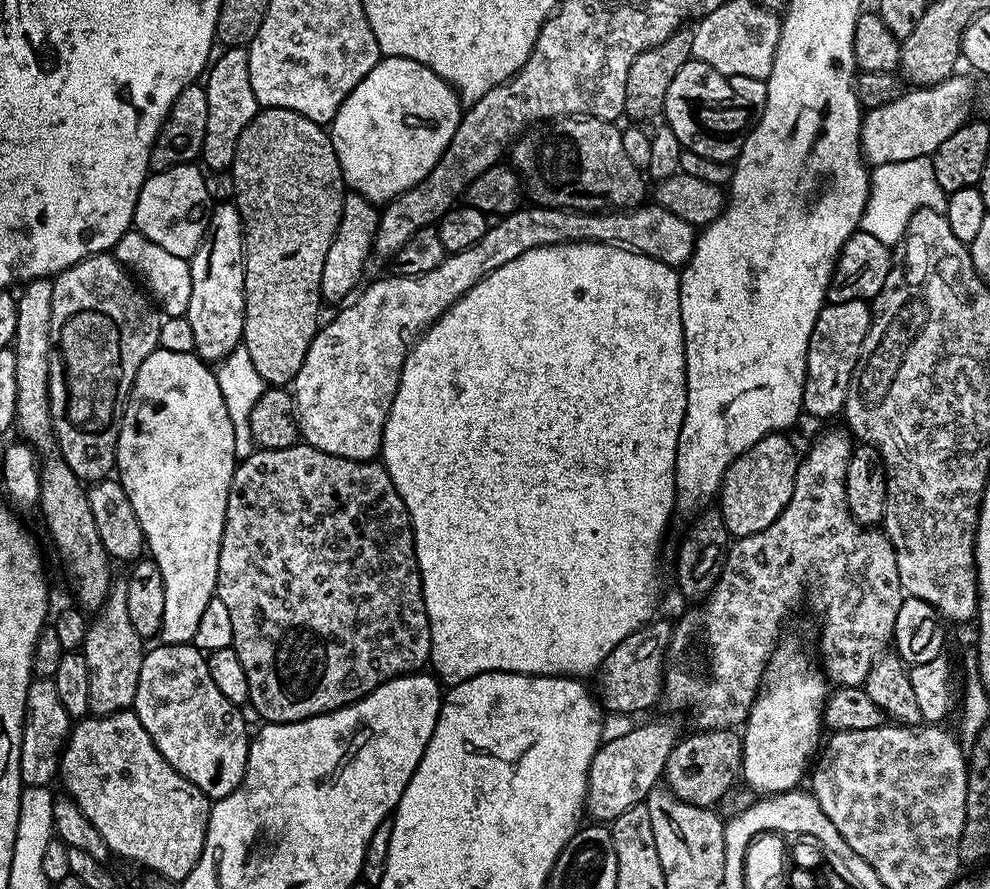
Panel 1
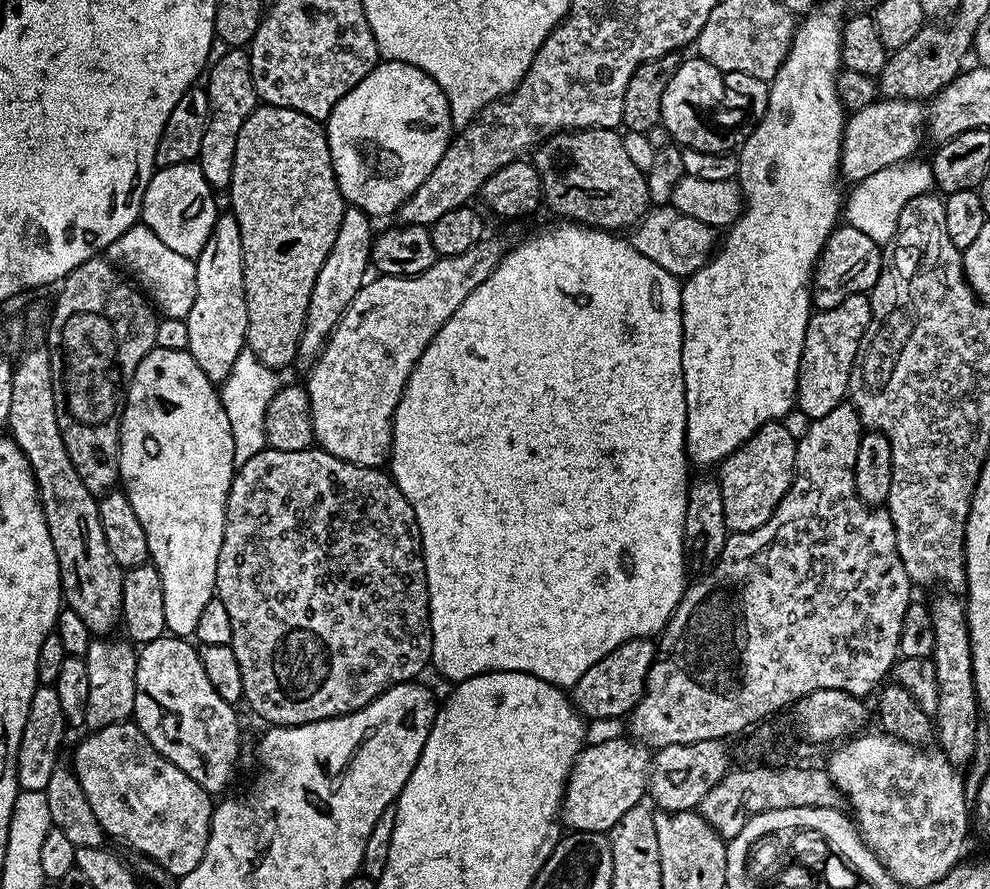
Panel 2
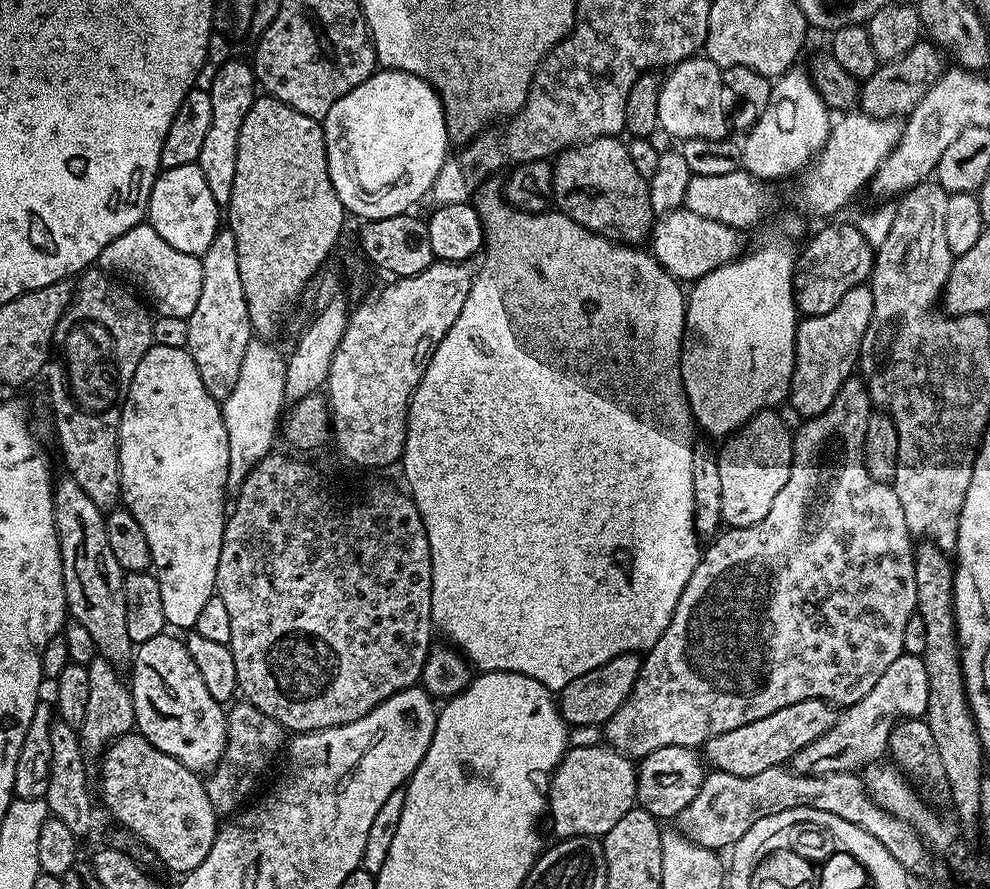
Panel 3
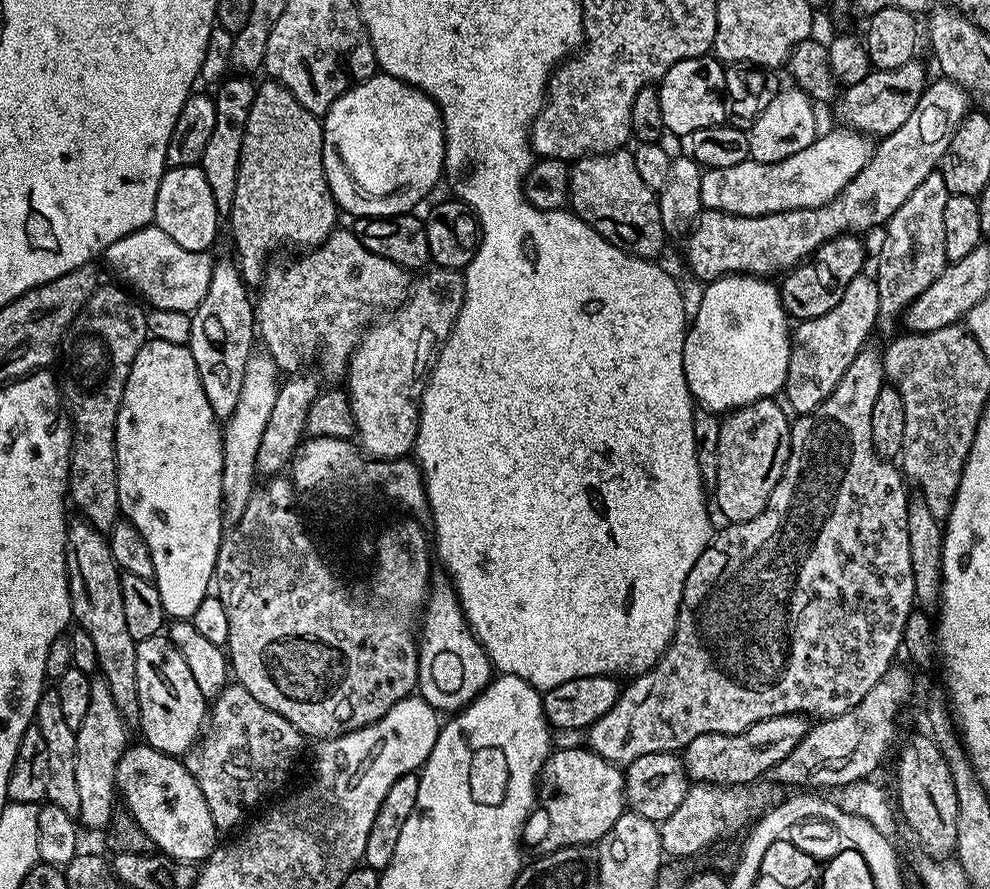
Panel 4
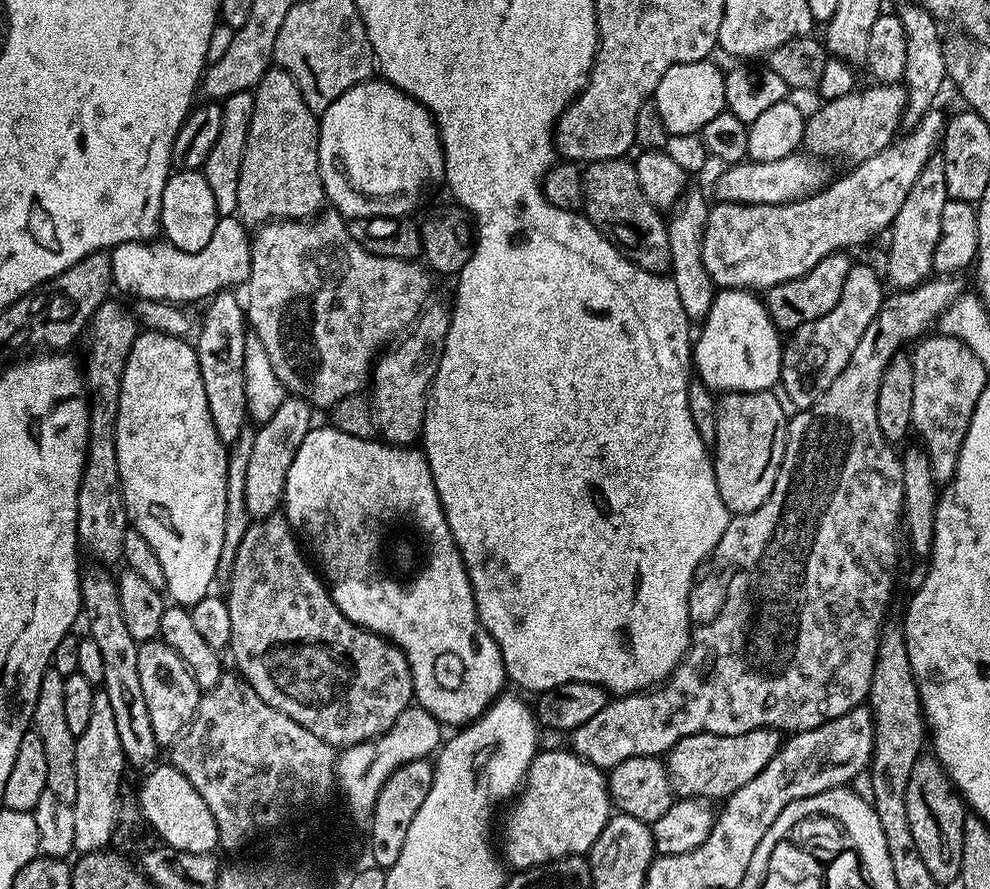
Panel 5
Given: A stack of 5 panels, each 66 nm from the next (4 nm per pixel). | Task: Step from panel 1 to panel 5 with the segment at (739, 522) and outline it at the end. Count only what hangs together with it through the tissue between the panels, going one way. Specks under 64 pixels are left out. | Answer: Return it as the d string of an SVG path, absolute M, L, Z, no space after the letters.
M770 390L738 392L738 398L744 402L744 410L740 414L724 414L724 430L722 426L716 426L712 469L716 475L718 494L729 513L744 516L747 512L758 510L758 506L762 506L774 490L786 450L789 419L782 414Z

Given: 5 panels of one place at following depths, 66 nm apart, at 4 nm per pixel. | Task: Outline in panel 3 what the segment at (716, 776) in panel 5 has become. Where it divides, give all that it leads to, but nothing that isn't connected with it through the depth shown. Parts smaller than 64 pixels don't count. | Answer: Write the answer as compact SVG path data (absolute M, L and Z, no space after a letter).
M824 700L794 702L766 718L758 718L758 722L750 722L746 726L738 726L738 730L710 738L702 746L702 756L717 772L750 778L754 774L762 774L762 770L787 765L798 750L810 746L814 738L822 738L822 734L836 724L837 717L837 709Z

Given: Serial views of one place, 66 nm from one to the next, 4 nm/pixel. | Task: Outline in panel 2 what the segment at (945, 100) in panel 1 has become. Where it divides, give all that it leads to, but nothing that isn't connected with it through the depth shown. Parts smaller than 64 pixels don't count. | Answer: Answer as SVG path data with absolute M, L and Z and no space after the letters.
M877 98L870 106L851 113L844 125L844 141L840 147L840 171L849 181L865 180L878 170L917 155L916 147L926 136L926 108L921 101L903 98Z

